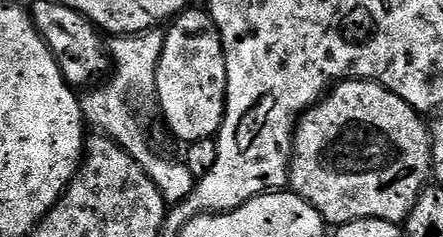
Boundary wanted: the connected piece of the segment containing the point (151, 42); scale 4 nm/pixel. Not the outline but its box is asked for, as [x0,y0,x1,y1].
[77,29,196,204]

